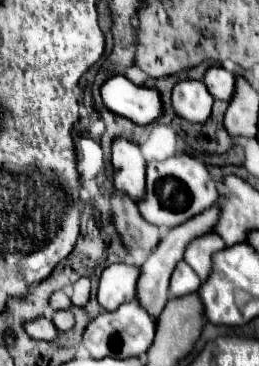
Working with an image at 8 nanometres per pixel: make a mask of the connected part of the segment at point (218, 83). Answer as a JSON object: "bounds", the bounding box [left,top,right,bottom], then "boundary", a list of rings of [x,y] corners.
{"bounds":[203,66,235,102],"boundary":[[[211,66],[203,76],[203,84],[207,86],[213,98],[227,102],[235,88],[235,74],[231,74],[229,70],[223,70],[221,66]]]}

